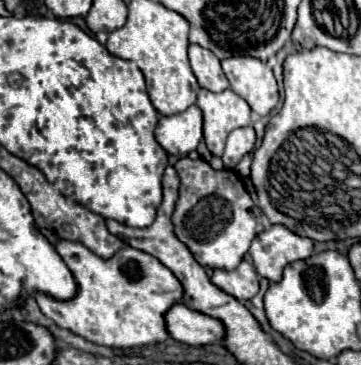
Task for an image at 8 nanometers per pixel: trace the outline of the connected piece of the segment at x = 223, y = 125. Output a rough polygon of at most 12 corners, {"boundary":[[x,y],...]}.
{"boundary":[[200,90],[204,142],[222,156],[234,128],[250,124],[248,104],[232,90]]}

